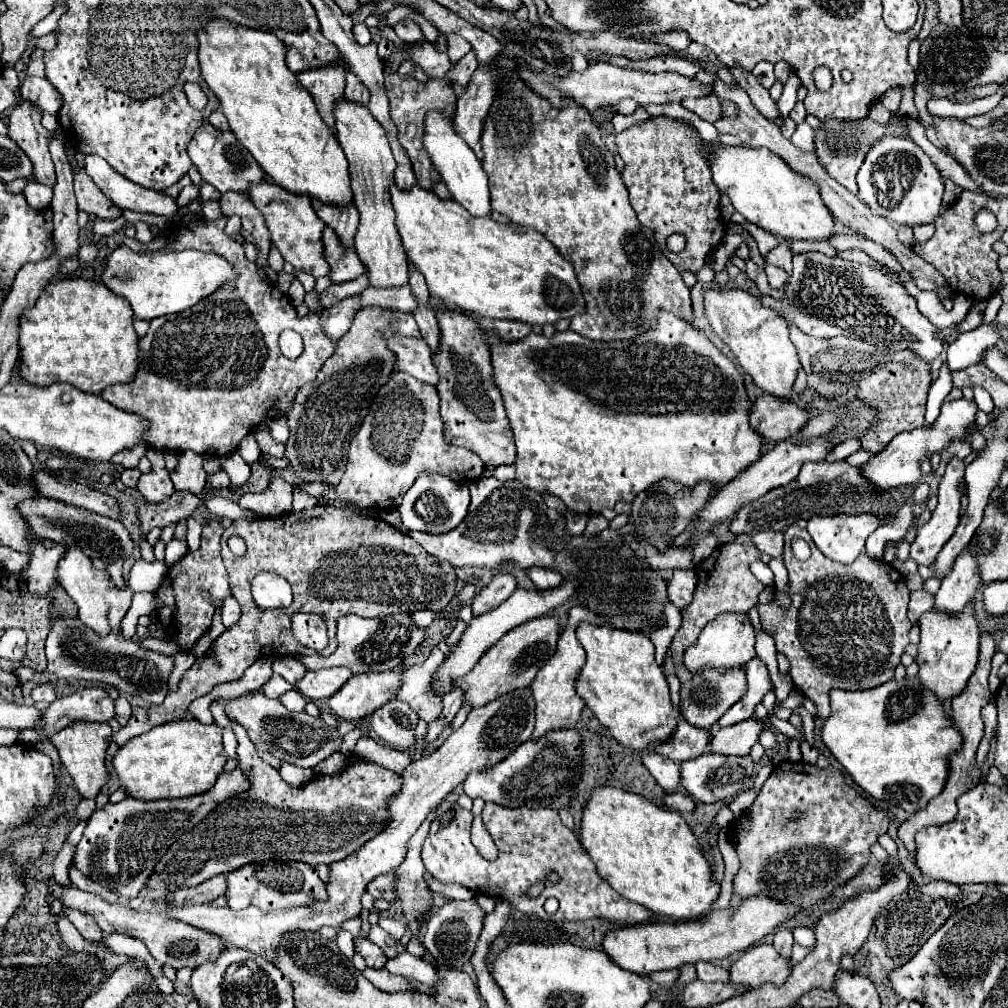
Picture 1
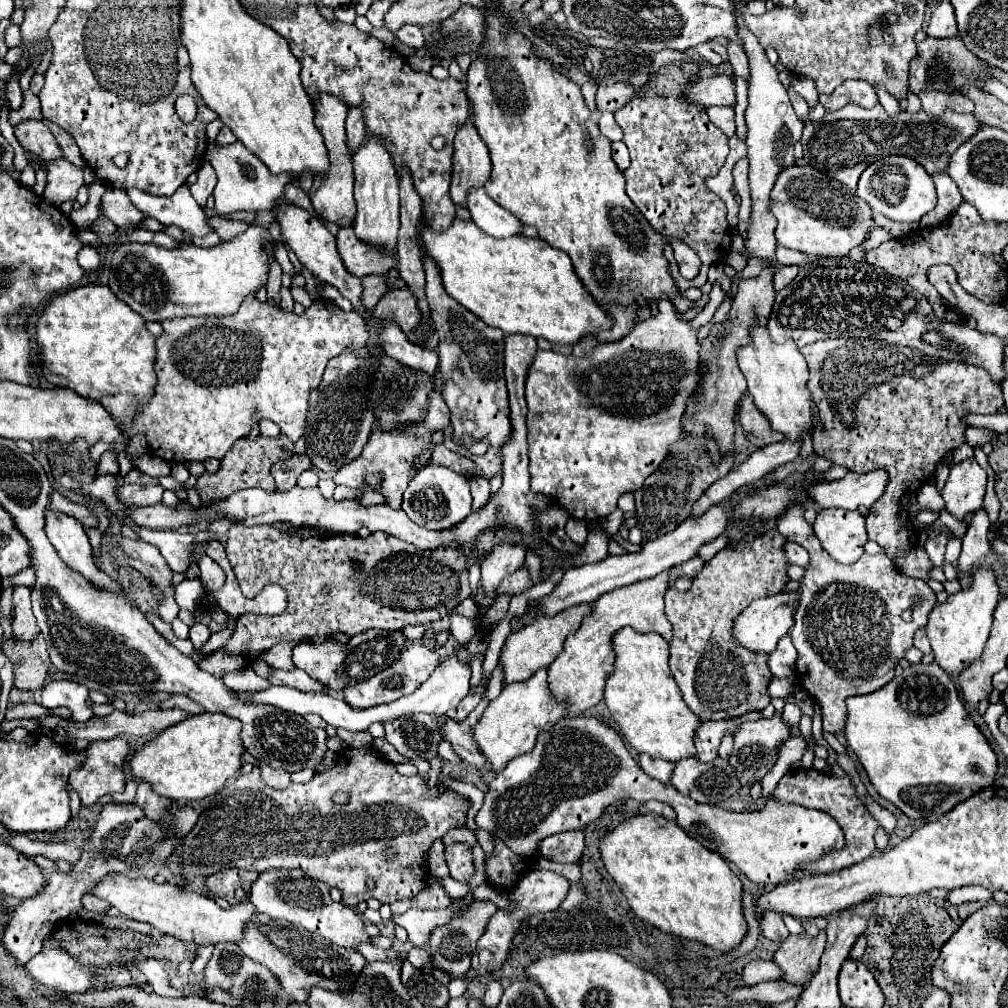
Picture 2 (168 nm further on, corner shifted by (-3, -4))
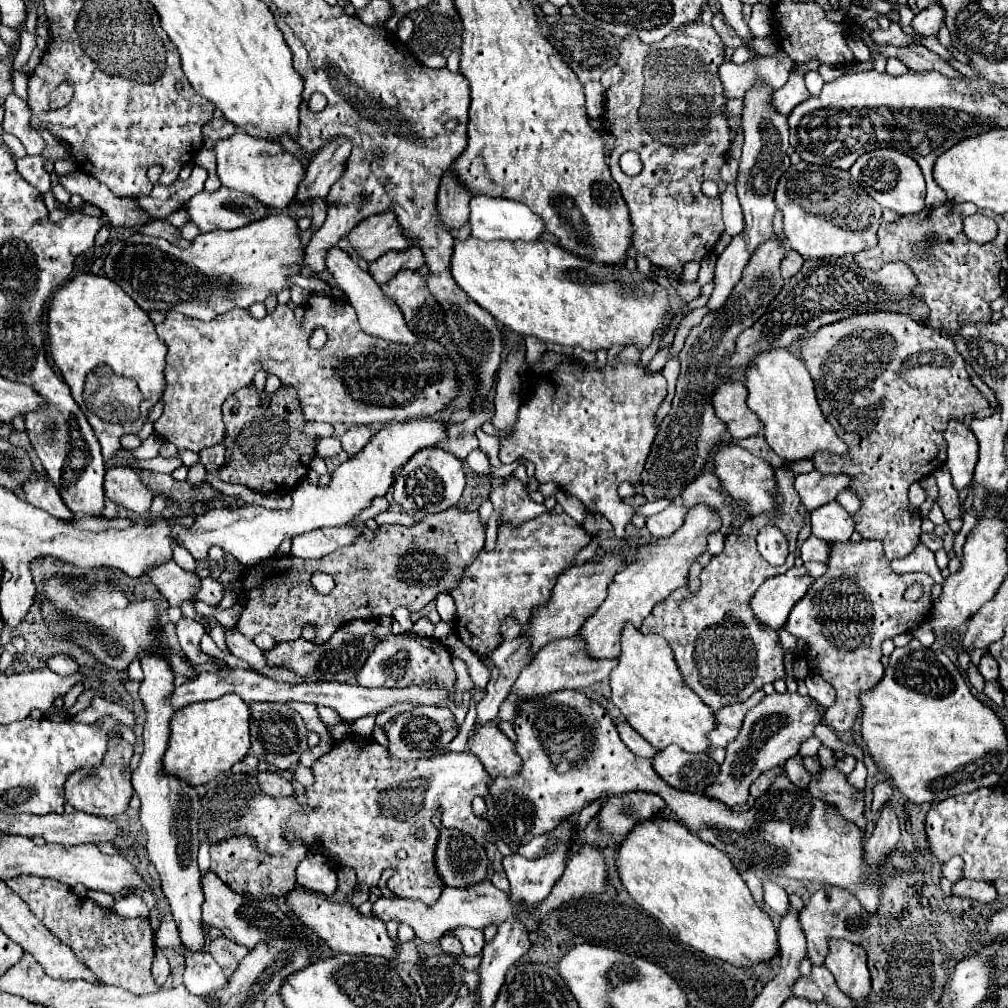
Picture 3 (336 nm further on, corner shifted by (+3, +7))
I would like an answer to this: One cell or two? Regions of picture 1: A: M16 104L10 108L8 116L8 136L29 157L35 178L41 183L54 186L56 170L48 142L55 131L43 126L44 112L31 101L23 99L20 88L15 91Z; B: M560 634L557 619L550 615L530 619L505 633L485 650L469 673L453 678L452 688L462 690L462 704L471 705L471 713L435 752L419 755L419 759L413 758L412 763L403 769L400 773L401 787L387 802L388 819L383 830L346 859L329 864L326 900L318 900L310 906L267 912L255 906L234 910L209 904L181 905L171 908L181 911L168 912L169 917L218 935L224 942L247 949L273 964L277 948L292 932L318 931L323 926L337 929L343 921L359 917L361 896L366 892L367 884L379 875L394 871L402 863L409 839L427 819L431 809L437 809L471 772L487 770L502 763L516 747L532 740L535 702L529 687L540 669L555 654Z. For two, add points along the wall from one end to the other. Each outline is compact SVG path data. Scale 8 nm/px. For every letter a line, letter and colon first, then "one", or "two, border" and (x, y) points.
A: one
B: two, border (528, 688), (515, 689), (482, 706), (473, 708)

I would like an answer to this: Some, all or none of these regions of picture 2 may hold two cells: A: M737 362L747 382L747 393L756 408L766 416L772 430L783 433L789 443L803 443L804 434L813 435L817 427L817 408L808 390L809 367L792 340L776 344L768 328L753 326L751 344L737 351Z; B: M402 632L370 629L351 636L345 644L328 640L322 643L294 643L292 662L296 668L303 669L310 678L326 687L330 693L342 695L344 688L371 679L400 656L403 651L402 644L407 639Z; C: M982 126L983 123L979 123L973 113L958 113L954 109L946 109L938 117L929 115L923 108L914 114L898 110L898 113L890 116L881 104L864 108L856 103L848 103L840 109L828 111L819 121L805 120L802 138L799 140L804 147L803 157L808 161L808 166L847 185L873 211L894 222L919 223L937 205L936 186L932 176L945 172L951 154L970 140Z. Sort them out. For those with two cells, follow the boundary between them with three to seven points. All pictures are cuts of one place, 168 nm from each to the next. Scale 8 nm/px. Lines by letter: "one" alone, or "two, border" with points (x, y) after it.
A: one
B: one
C: two, border (931, 176), (909, 156), (900, 154), (886, 155), (872, 162), (861, 173), (855, 190)

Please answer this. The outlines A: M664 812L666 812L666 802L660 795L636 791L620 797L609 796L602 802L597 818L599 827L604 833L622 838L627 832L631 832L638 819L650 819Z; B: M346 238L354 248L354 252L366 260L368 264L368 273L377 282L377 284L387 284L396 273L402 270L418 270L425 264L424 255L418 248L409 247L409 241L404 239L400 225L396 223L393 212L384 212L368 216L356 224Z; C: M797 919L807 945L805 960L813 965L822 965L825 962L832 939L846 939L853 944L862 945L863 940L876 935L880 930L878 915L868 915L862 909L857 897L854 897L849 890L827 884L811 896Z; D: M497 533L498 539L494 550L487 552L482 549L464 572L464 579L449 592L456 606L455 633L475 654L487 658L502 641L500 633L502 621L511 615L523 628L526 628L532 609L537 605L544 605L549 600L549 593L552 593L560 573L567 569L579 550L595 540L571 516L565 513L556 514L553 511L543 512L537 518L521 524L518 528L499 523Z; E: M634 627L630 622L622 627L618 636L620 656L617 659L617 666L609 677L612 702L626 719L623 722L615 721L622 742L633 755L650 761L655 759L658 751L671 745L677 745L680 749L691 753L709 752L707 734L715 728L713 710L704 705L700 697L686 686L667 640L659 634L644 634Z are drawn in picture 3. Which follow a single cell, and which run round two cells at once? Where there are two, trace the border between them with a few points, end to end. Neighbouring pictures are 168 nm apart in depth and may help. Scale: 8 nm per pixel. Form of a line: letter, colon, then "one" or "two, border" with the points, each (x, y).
A: one
B: two, border (408, 247), (388, 251), (369, 262)
C: one
D: one
E: two, border (624, 721), (641, 735), (657, 751)

